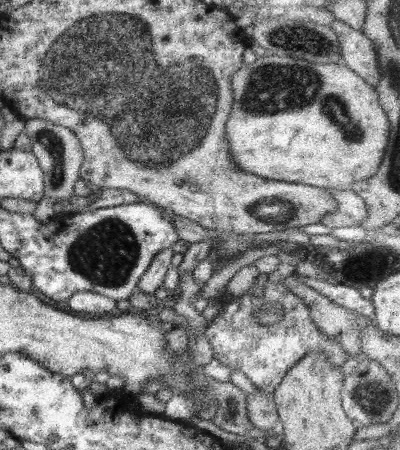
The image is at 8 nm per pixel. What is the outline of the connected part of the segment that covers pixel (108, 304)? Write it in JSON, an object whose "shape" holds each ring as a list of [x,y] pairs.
{"shape":[[[86,291],[72,294],[66,300],[66,307],[68,313],[92,319],[113,314],[117,311],[116,302],[104,295]]]}

